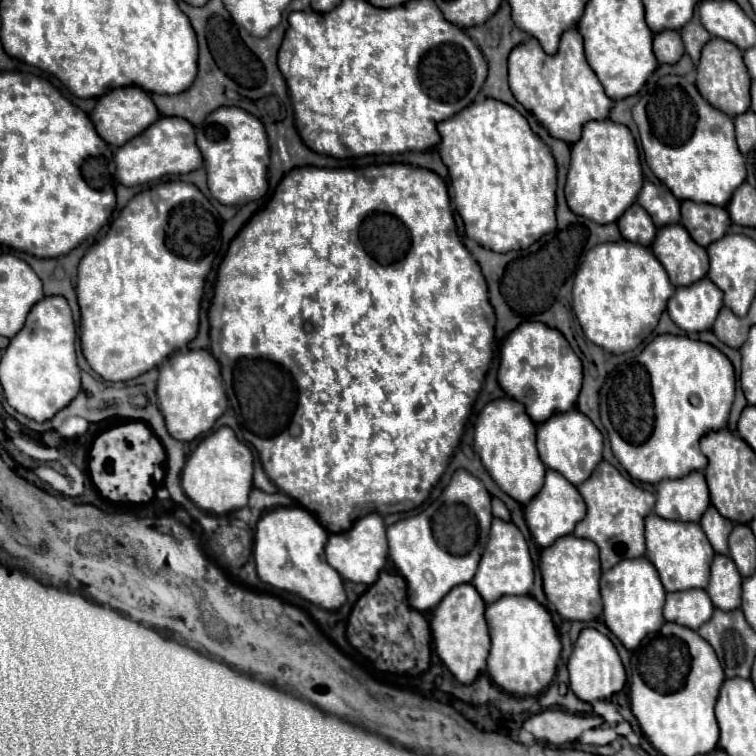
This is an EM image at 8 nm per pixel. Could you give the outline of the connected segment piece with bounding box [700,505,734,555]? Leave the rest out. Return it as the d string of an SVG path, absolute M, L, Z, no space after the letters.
M710 505L706 509L706 513L702 515L702 519L700 519L700 525L702 525L702 529L704 529L704 533L706 533L712 549L716 553L720 553L720 555L728 555L728 535L730 535L730 531L734 527L732 521L726 519L726 517L722 517L716 511L716 507Z

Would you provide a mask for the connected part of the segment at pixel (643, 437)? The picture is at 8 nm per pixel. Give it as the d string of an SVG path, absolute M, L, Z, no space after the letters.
M658 335L632 361L616 365L600 389L602 423L608 431L608 437L612 437L614 457L632 479L652 485L662 479L684 477L688 471L704 471L708 461L700 451L700 437L708 431L726 427L734 401L734 387L734 367L730 359L714 345L690 339L686 335Z

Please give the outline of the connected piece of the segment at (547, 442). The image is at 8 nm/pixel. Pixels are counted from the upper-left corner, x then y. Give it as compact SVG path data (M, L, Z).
M578 409L554 413L548 421L538 423L536 441L538 441L536 445L540 451L540 459L544 459L544 465L548 469L562 473L572 485L580 485L584 479L588 479L588 475L602 459L602 441L604 441L602 433Z

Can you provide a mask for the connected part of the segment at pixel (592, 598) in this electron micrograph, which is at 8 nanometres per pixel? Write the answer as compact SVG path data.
M564 535L546 547L540 555L540 573L544 581L544 593L554 609L570 621L590 621L600 617L602 599L598 591L600 579L600 559L598 547L590 539L580 539L576 535Z

